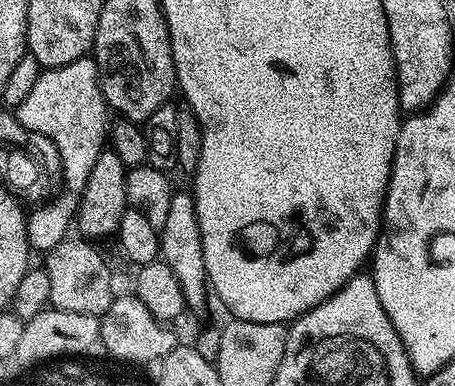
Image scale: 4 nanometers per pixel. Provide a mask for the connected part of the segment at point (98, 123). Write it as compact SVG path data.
M87 55L59 69L43 68L36 87L16 107L16 116L28 131L39 132L55 144L62 160L64 189L74 195L81 194L96 159L108 141L108 106L98 85L98 65Z

